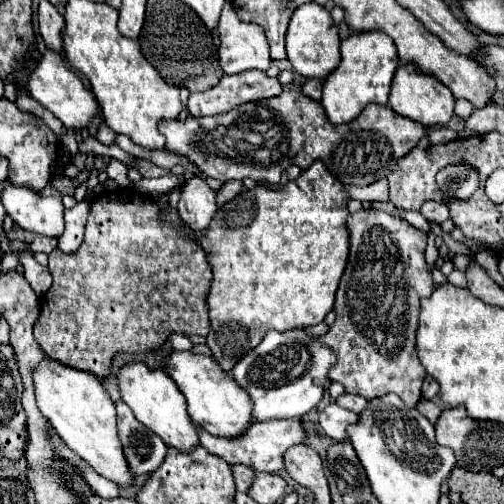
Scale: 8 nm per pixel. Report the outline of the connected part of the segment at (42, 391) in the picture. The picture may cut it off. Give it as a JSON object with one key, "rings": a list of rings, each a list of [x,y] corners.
{"rings":[[[42,359],[32,371],[36,403],[50,427],[62,437],[62,441],[80,455],[96,473],[118,483],[132,485],[134,477],[126,467],[122,447],[116,431],[116,411],[110,395],[102,387],[100,379],[92,373],[72,369],[54,359]]]}

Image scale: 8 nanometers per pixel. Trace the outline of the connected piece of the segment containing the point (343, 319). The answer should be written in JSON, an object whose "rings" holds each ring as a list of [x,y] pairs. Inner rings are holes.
{"rings":[[[360,209],[352,213],[346,221],[346,227],[350,235],[350,255],[334,303],[336,321],[318,339],[324,347],[332,349],[338,357],[336,365],[330,367],[328,377],[330,381],[342,383],[348,393],[362,395],[364,399],[396,393],[402,397],[406,407],[416,407],[416,403],[420,401],[420,387],[426,377],[426,371],[414,351],[414,331],[418,325],[418,301],[430,295],[430,291],[434,289],[432,275],[424,261],[426,233],[412,227],[404,219],[374,209]]]}

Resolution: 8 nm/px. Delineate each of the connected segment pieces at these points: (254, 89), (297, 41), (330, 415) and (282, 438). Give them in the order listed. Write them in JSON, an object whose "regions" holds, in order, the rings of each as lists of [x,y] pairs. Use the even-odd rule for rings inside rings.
{"regions":[[[[246,71],[242,75],[224,75],[224,79],[204,93],[188,97],[188,111],[194,117],[226,113],[246,101],[260,101],[276,97],[284,89],[278,79],[268,77],[266,71]]],[[[310,1],[294,11],[286,31],[286,53],[294,71],[308,79],[324,79],[326,75],[330,75],[334,65],[340,63],[338,27],[332,21],[332,15],[322,5]]],[[[330,403],[320,411],[320,425],[326,431],[326,435],[334,441],[346,441],[346,427],[356,421],[358,421],[356,413],[346,411],[336,403]]],[[[274,419],[270,423],[254,423],[238,437],[214,437],[204,429],[198,429],[198,437],[200,437],[200,445],[206,451],[222,457],[228,465],[244,463],[248,467],[254,467],[256,471],[278,473],[284,469],[284,463],[282,463],[284,451],[290,449],[292,445],[304,443],[304,429],[300,419]]]]}

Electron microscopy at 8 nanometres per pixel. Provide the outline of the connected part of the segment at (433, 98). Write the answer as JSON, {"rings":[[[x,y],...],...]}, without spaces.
{"rings":[[[404,63],[398,67],[394,81],[392,81],[392,89],[390,89],[390,107],[402,115],[402,117],[410,117],[418,123],[422,123],[424,127],[434,127],[434,125],[446,125],[452,115],[454,115],[454,95],[452,91],[440,83],[438,79],[434,79],[432,75],[422,73],[414,63]]]}

